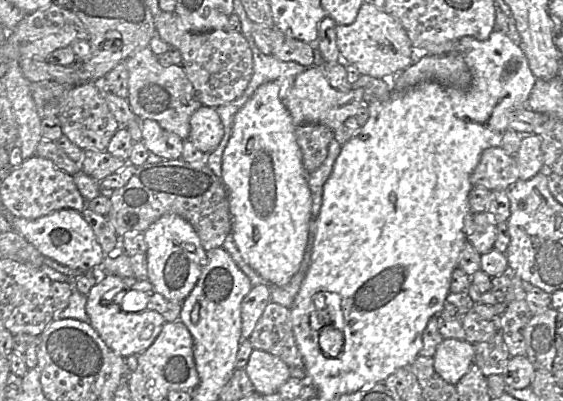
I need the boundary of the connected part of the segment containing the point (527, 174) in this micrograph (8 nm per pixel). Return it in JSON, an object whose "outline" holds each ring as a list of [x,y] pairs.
{"outline":[[[523,134],[523,139],[515,155],[520,180],[529,180],[543,167],[541,138],[534,134]]]}

